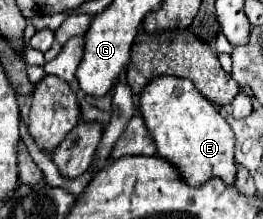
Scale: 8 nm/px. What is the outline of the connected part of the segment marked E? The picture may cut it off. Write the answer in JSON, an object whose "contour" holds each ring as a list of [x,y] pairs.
{"contour":[[[159,75],[151,79],[139,95],[139,113],[143,115],[145,127],[157,145],[157,155],[173,163],[187,183],[197,187],[211,177],[221,177],[225,183],[235,181],[233,131],[217,107],[199,95],[197,87],[193,87],[189,79],[173,75]]]}

